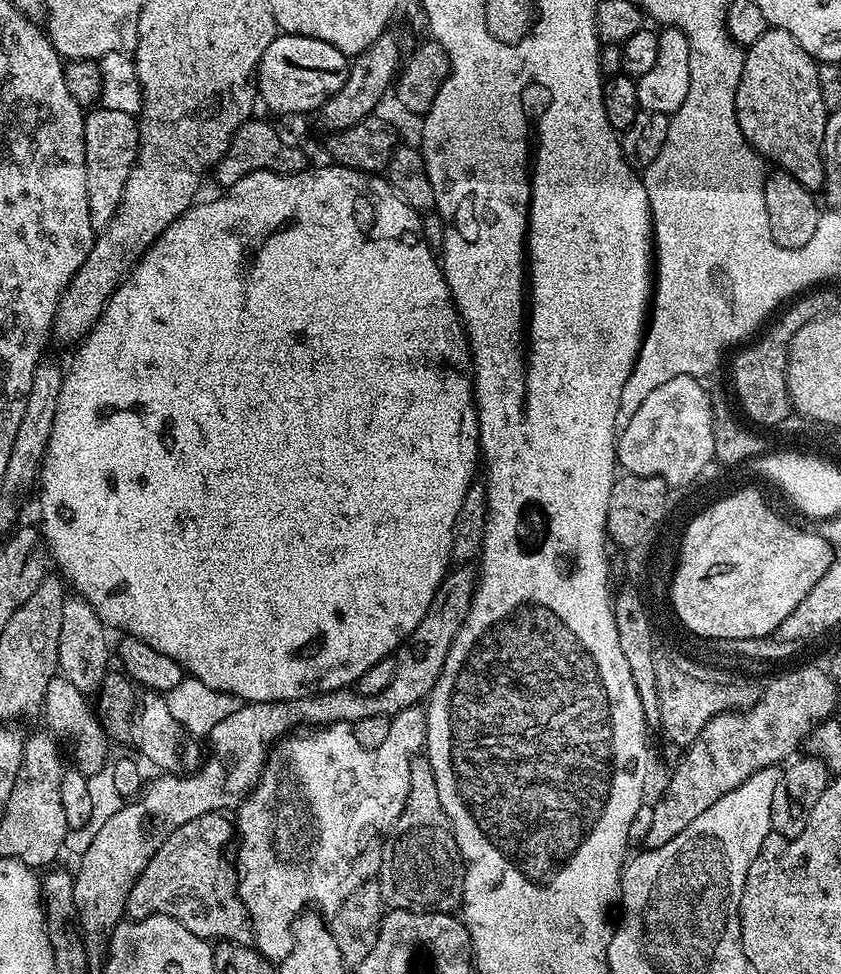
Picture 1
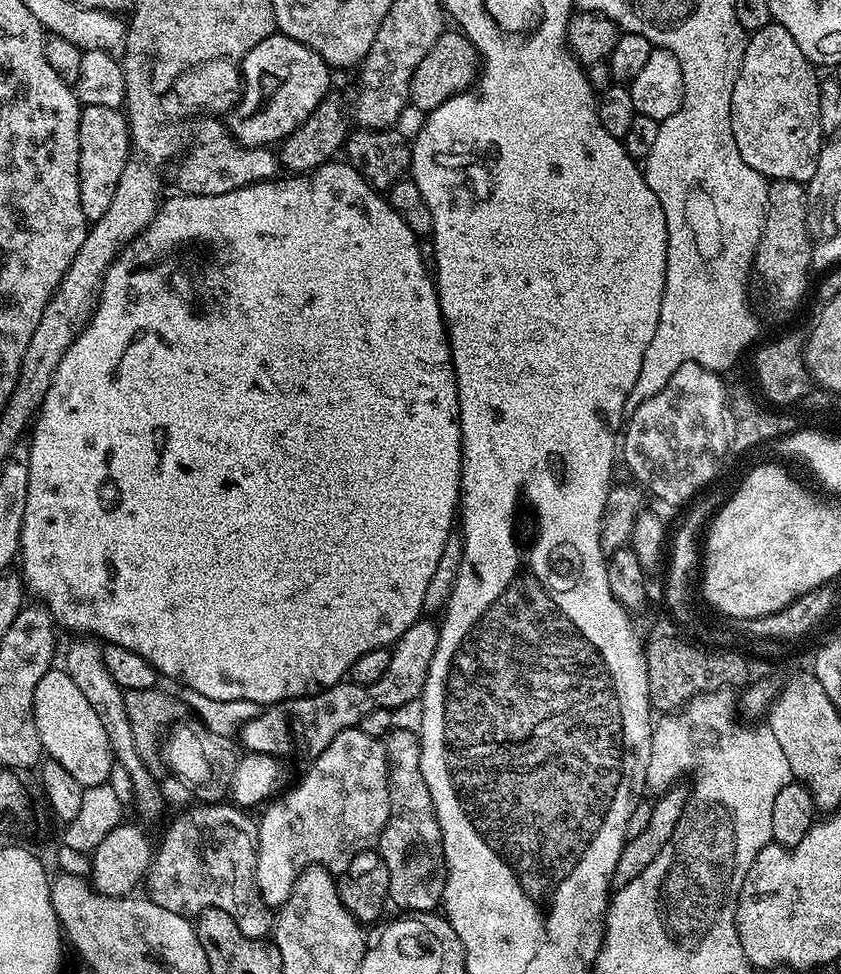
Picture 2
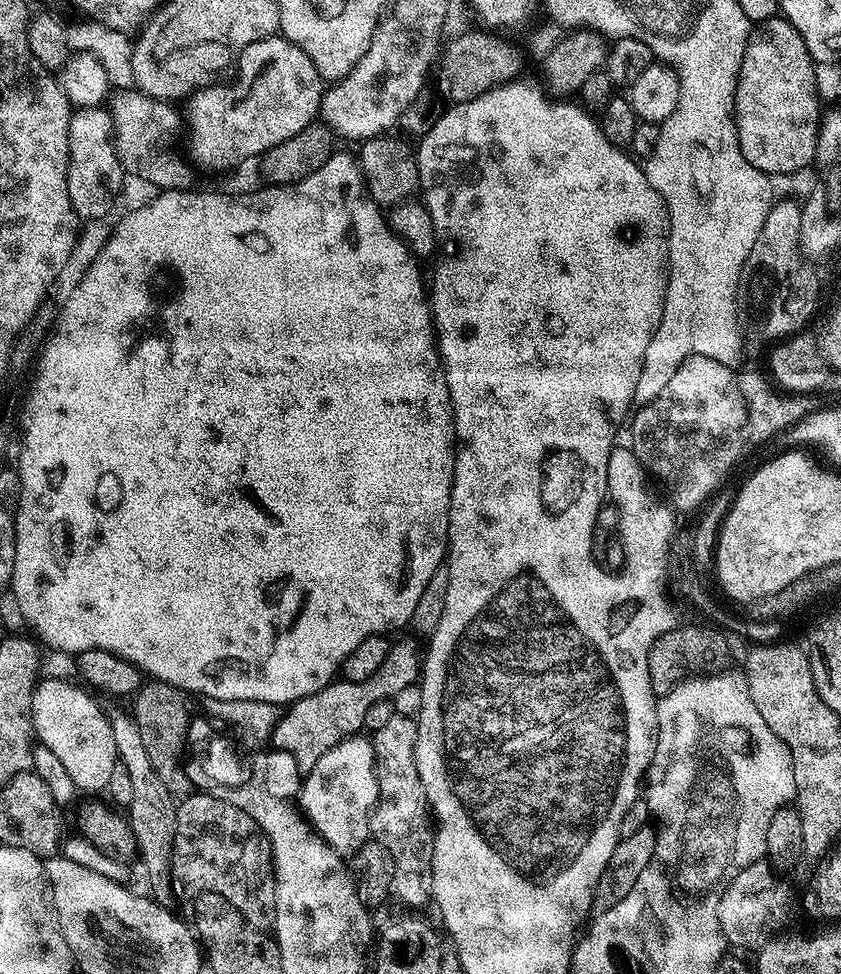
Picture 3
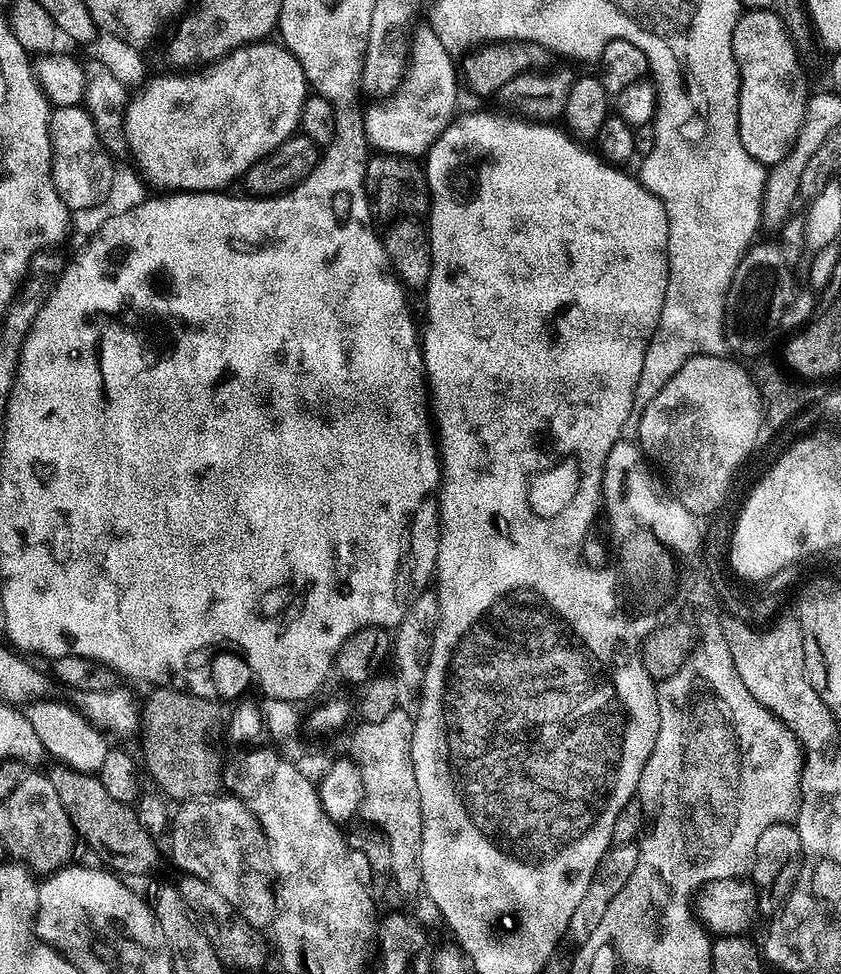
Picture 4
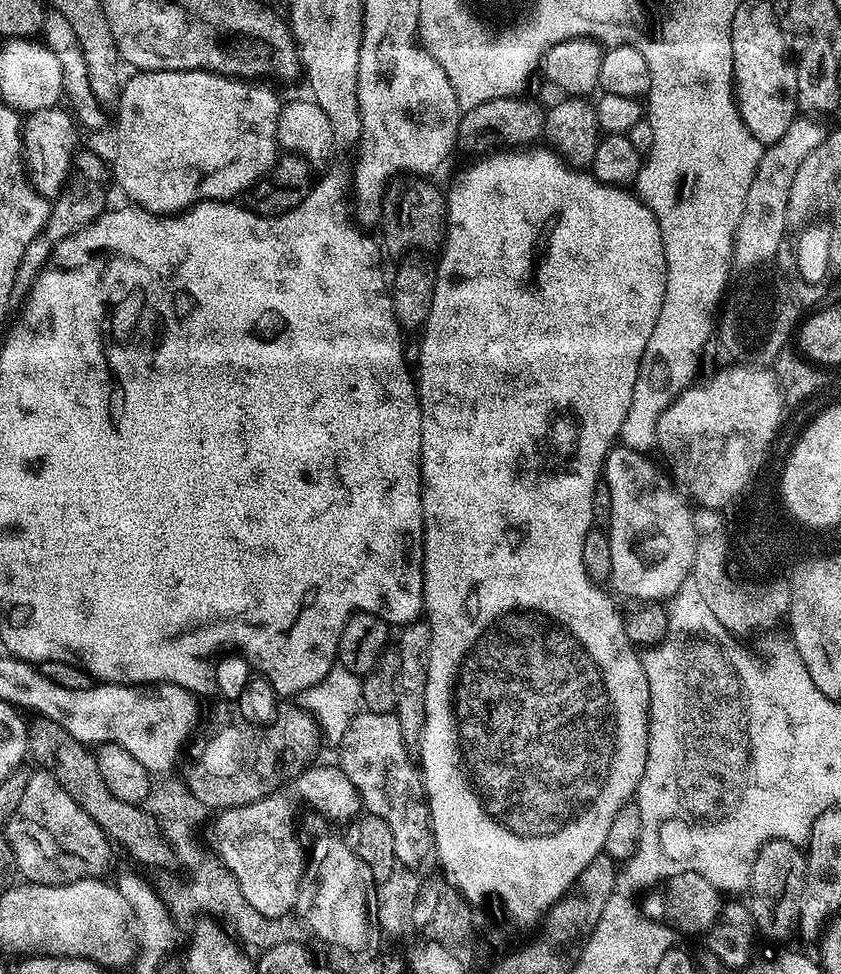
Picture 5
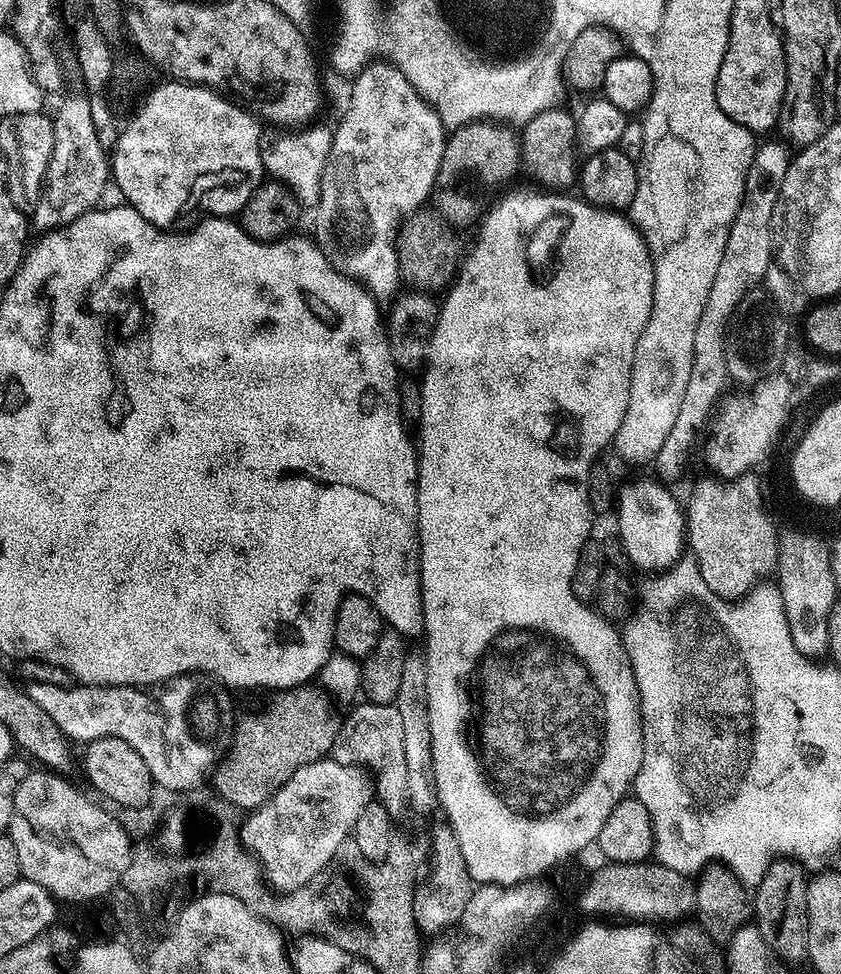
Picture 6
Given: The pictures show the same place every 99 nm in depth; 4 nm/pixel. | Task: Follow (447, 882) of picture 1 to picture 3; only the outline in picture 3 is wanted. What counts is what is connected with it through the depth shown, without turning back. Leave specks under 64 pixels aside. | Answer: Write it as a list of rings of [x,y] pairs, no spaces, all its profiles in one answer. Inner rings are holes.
[[[393,714],[390,722],[386,722],[386,726],[382,726],[379,730],[371,733],[370,741],[372,744],[373,756],[376,759],[376,778],[378,780],[378,790],[380,797],[376,800],[376,807],[372,809],[372,817],[368,820],[368,827],[371,835],[379,844],[386,846],[386,850],[390,850],[390,854],[394,858],[394,870],[396,871],[395,879],[393,879],[391,891],[404,904],[424,904],[429,903],[432,894],[432,842],[434,839],[434,820],[430,815],[428,799],[426,798],[426,790],[422,786],[422,778],[418,774],[418,766],[416,765],[416,720],[413,717],[400,716]]]

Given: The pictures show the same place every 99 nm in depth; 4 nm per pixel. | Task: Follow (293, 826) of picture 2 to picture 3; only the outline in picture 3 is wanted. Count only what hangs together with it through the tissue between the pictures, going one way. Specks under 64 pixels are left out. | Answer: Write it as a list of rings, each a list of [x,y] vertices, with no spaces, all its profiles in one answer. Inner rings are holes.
[[[357,734],[326,750],[300,785],[298,804],[304,816],[332,849],[345,858],[359,852],[370,839],[368,820],[380,797],[375,762],[369,737]]]

